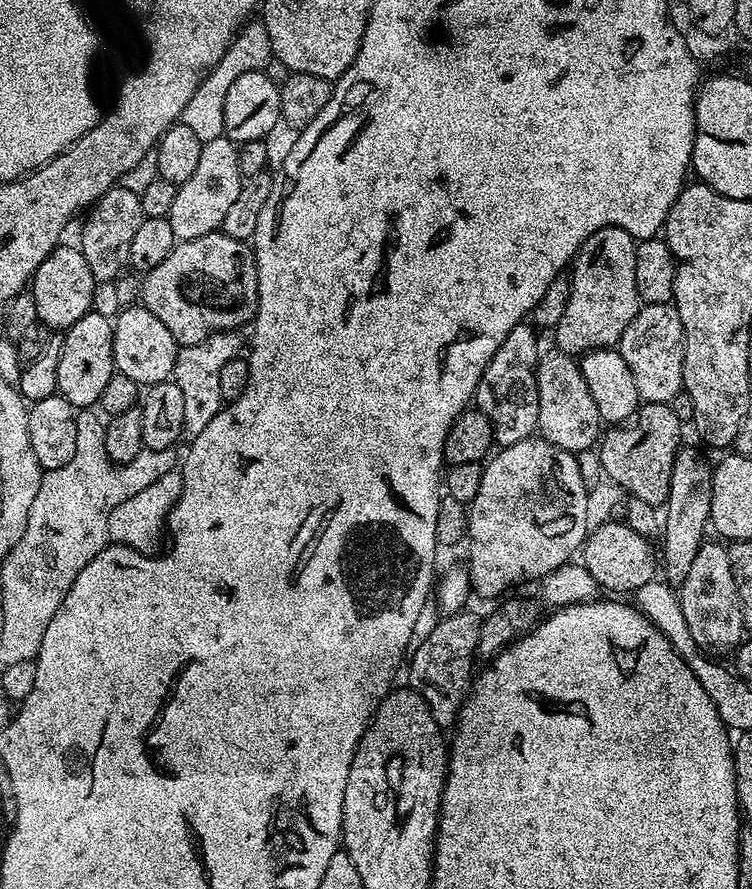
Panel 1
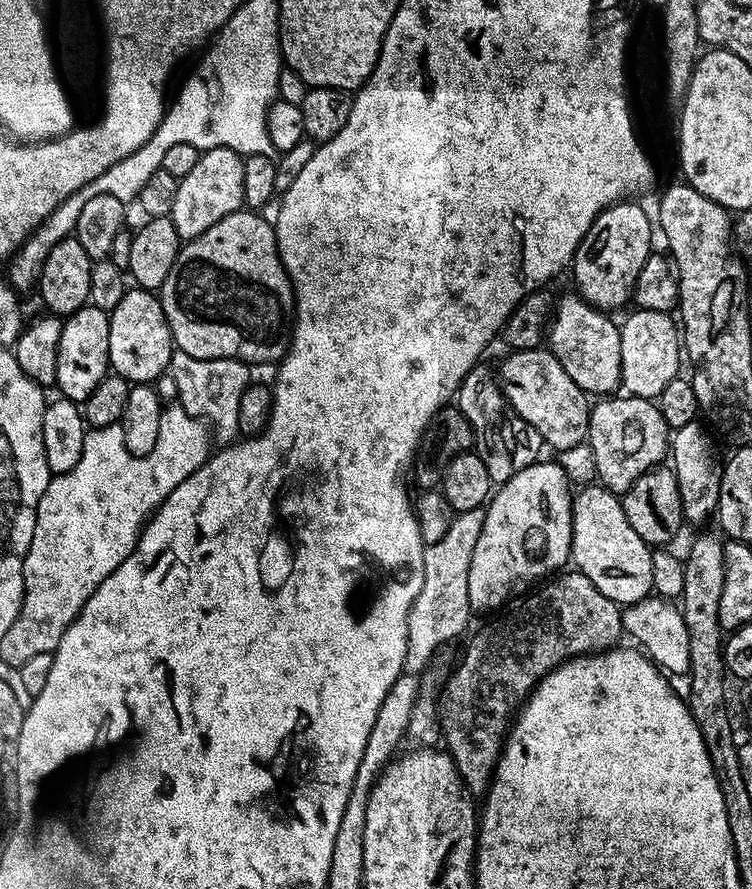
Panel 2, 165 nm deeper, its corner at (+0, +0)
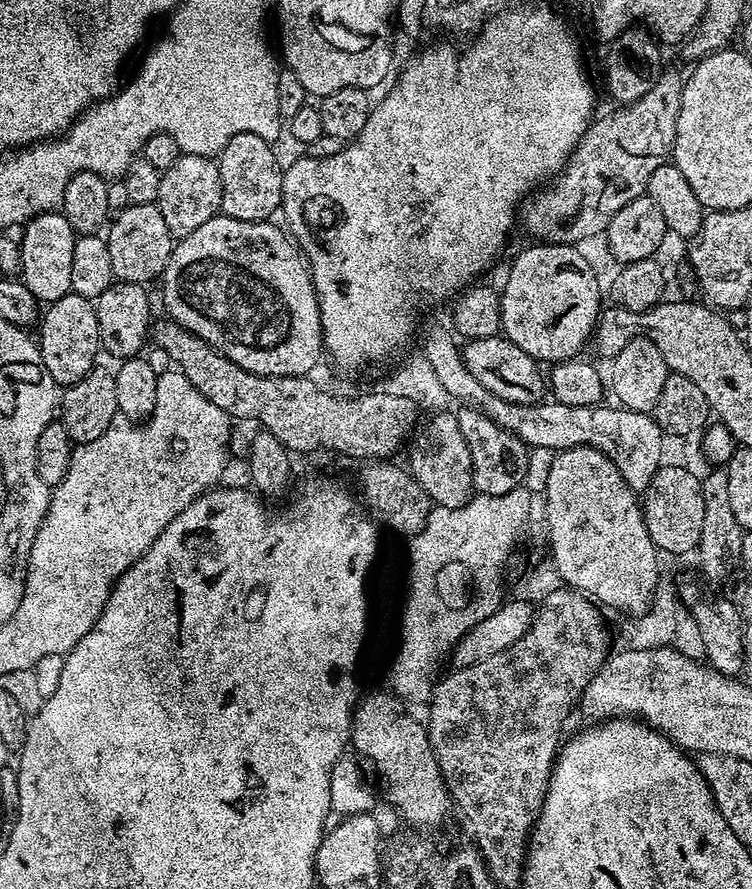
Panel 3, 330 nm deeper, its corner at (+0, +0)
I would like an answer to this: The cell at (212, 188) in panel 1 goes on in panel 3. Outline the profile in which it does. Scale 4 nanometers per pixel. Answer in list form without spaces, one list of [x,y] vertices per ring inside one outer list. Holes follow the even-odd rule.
[[[182,154],[170,170],[162,173],[155,205],[162,218],[166,218],[166,226],[174,238],[189,236],[202,226],[202,222],[210,222],[220,212],[222,198],[222,182],[220,181],[220,165],[210,156],[189,156]]]

